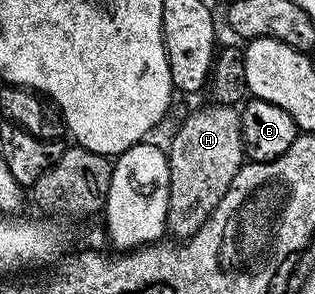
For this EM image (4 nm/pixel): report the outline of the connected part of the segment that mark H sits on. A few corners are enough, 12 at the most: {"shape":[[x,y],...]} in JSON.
{"shape":[[237,106],[187,115],[167,145],[165,224],[203,228],[247,158]]}

